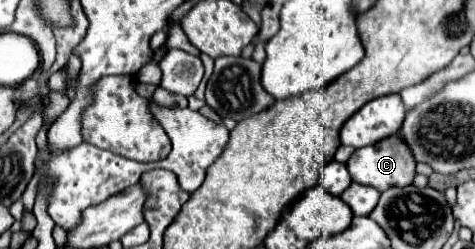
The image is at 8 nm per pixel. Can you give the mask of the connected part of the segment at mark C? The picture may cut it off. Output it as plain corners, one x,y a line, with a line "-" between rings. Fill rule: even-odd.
398,133
370,145
370,147
356,149
352,153
352,157
346,161
346,167
350,171
352,181
356,181
360,185
370,185
370,187
374,187
378,191
386,191
388,187
406,187
416,177
414,153

